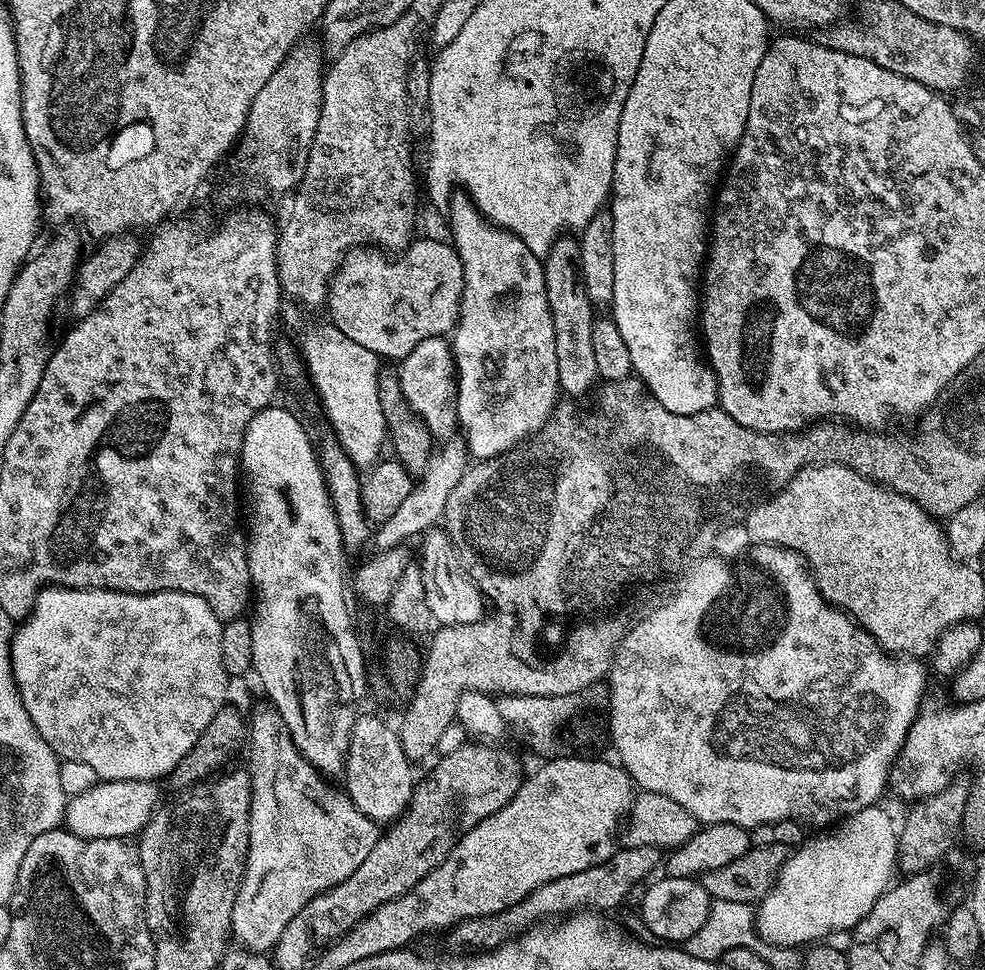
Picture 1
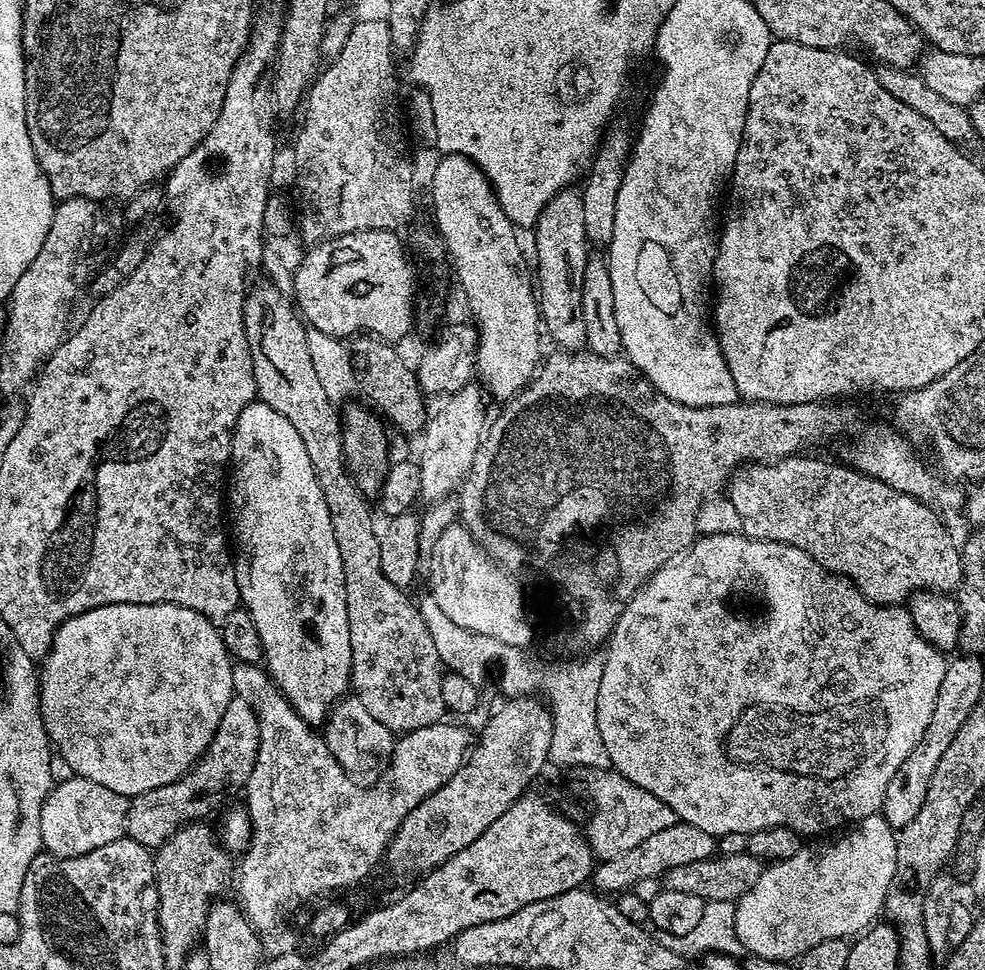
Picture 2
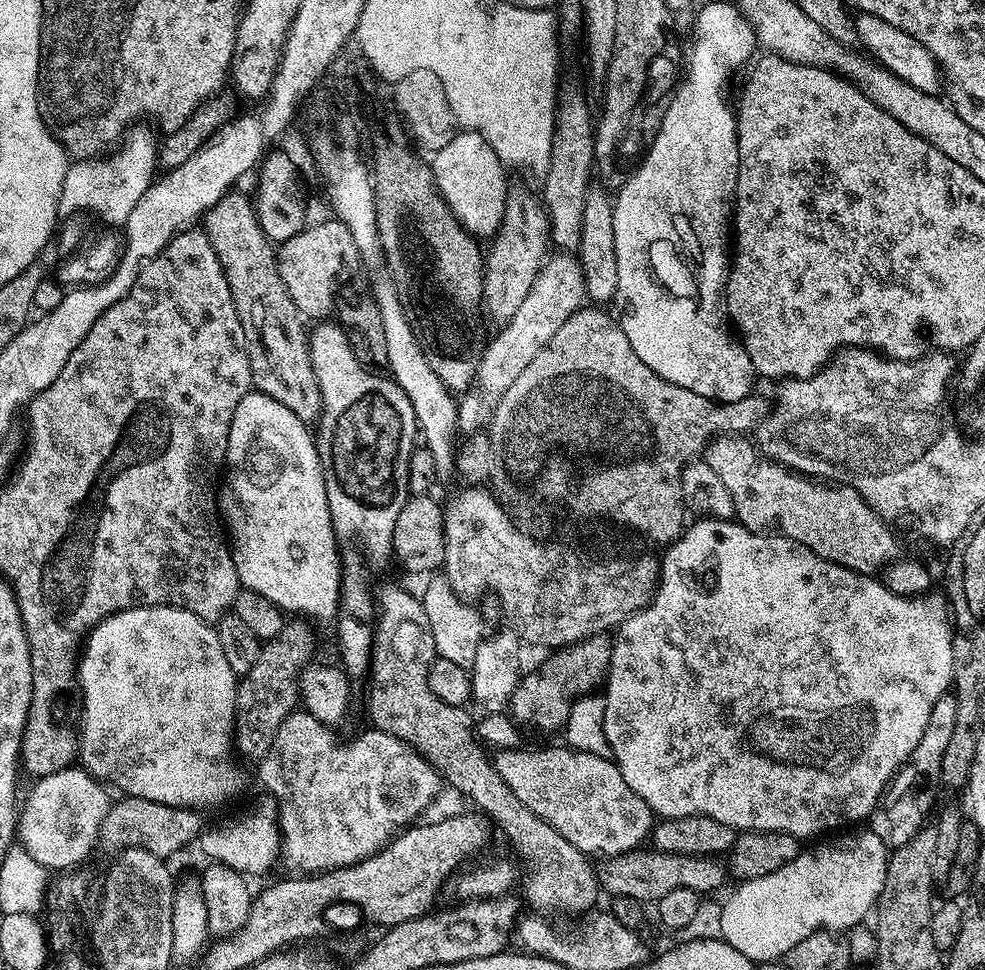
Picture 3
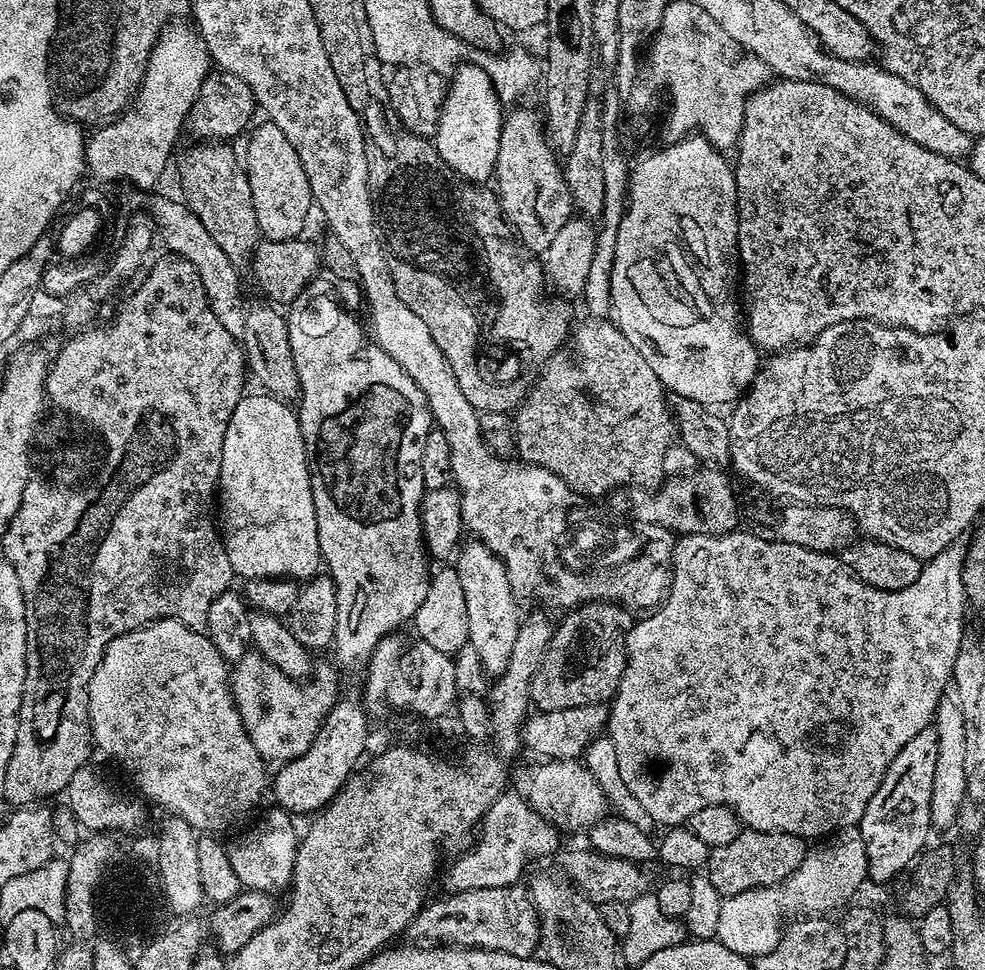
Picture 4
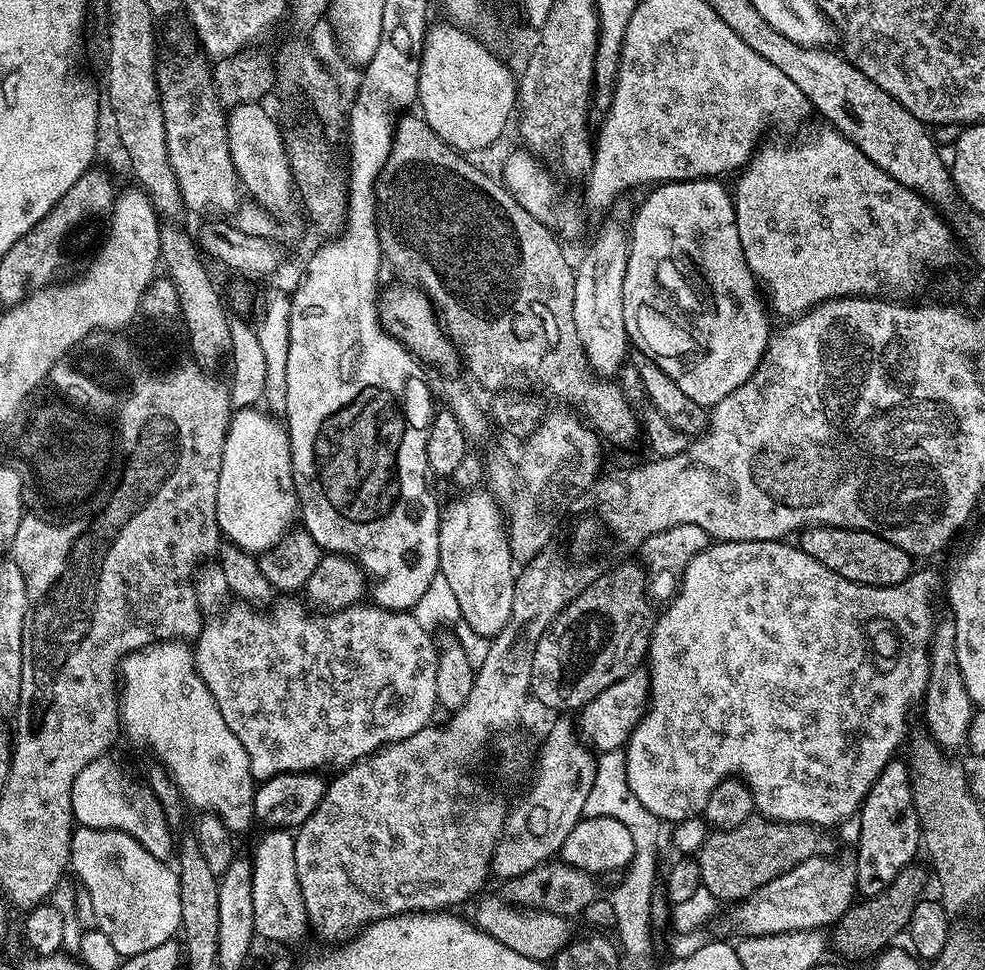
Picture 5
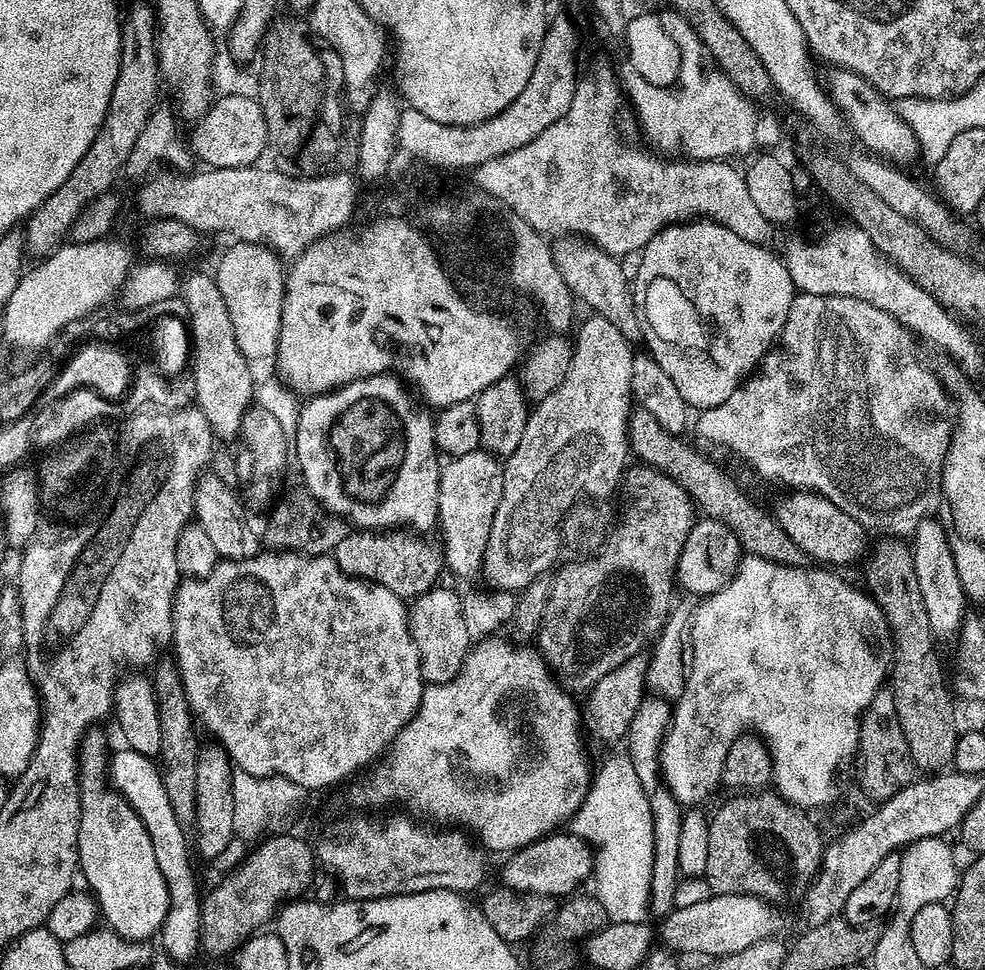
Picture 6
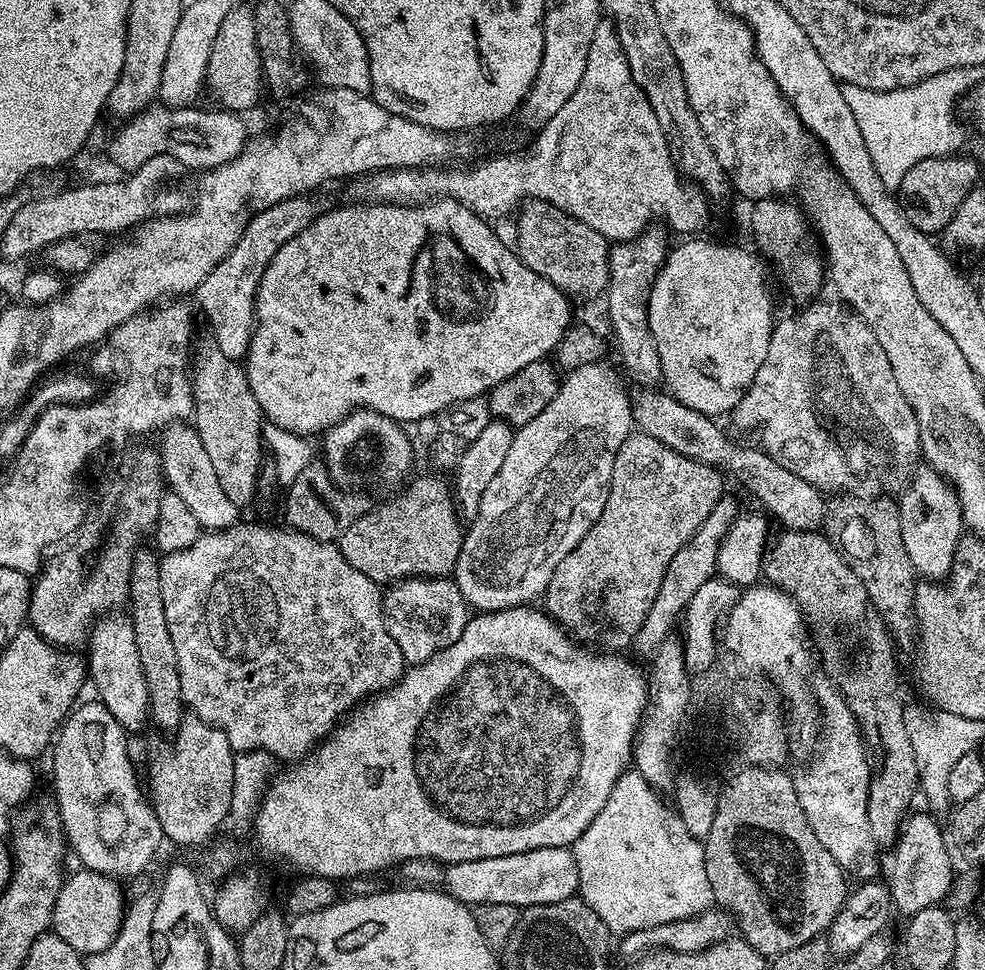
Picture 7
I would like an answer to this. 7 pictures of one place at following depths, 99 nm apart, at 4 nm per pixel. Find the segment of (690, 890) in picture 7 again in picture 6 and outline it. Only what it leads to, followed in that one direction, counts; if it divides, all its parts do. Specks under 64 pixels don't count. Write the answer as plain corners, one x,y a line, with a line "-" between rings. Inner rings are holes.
628,755
612,756
601,766
600,772
598,768
586,798
572,816
570,832
580,836
594,849
594,881
596,880
594,895
602,902
608,920
612,922
643,921
650,912
648,895
654,862
654,830
646,794
638,782
638,774
634,774
634,762
630,762

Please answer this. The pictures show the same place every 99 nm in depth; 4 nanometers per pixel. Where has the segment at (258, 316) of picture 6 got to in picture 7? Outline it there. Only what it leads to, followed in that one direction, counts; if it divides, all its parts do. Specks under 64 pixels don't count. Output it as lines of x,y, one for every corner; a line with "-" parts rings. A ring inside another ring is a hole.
308,194
292,196
289,200
261,207
242,230
234,250
230,250
230,254
226,254
226,258
222,258
222,262
218,262
218,266
214,266
196,287
195,303
212,326
212,336
216,339
214,346
222,350
226,358
240,362
247,357
252,329
256,326
256,291
262,282
262,274
266,266
270,266
274,254
316,219
318,209
312,205
312,198

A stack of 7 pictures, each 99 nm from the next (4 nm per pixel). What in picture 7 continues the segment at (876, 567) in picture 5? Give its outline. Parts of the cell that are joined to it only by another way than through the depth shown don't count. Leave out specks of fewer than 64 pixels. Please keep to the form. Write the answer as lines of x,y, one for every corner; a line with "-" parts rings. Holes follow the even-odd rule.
642,390
637,397
633,397
633,423
639,431
662,442
683,457
689,457
699,464
708,464
723,470
729,477
732,475
738,478
761,504
759,507
773,521
781,520
785,529
811,532
823,525
826,500
821,489
786,470
784,463
768,455
763,447
742,447
736,444
724,434
713,417
692,410
670,394
656,391
658,390

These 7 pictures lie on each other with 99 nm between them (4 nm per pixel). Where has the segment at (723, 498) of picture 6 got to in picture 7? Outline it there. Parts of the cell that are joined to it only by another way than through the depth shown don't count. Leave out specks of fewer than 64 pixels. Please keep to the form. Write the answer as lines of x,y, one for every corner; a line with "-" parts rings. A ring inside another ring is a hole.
792,529
781,531
781,535
769,545
765,551
764,562
762,565
763,577
773,587
781,588
793,601
800,601
800,604
806,608
806,612
810,614
810,618
814,622
822,622
824,620
824,610
826,614
838,614
840,618
848,618
848,620
856,620
862,616
862,612
866,612
864,606
868,601
865,583
854,570
844,560
844,557
836,548
835,544
827,537
825,533
818,530
794,531

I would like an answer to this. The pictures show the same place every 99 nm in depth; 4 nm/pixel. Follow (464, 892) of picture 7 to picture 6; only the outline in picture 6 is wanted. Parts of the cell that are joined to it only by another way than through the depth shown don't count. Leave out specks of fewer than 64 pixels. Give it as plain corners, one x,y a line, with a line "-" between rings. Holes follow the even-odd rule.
571,832
549,833
540,840
517,849
502,868
501,883
515,892
538,893
553,898
564,898
575,893
594,870
591,845

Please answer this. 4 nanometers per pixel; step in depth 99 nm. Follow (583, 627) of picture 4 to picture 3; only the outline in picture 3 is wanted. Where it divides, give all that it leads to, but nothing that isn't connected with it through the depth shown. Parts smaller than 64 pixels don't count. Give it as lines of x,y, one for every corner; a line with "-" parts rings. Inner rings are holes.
587,636
576,644
555,649
549,655
552,657
545,664
538,665
533,672
525,671
512,692
511,719
525,729
537,728
540,732
552,732
555,728
563,729
572,704
581,696
595,693
598,686
605,683
608,674
608,665
605,661
611,652
609,645
610,641
606,638
597,640
595,636

